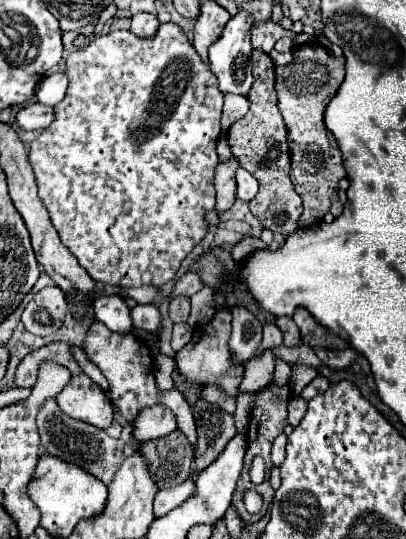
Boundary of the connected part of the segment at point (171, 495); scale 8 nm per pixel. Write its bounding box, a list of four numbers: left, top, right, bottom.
[154,478,194,516]

